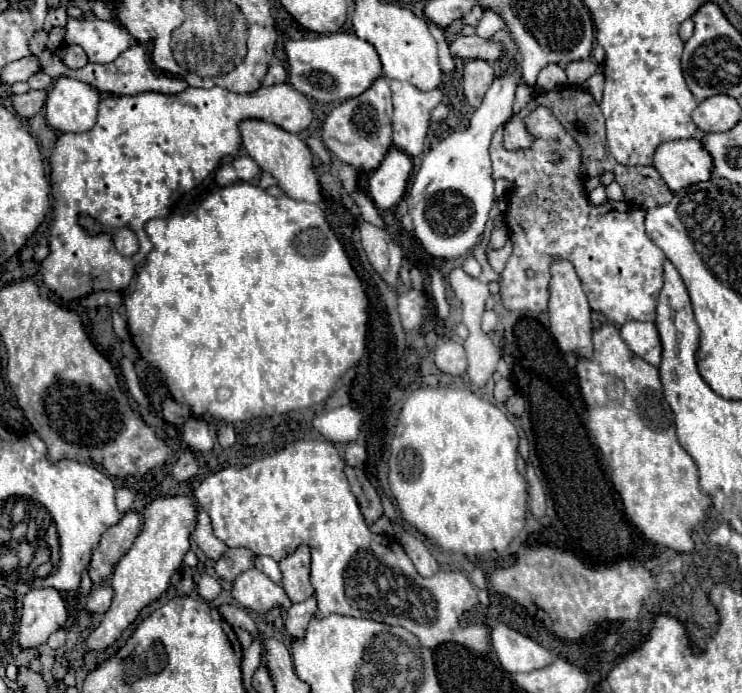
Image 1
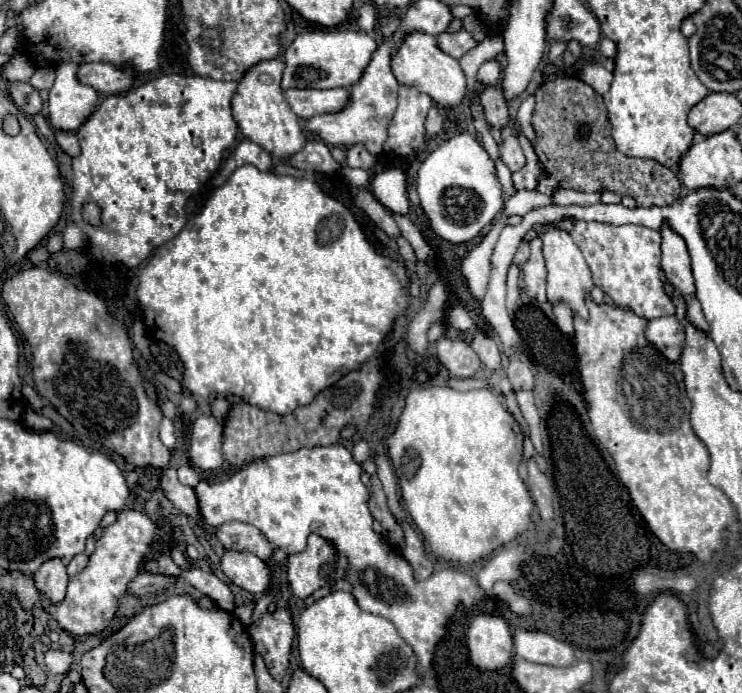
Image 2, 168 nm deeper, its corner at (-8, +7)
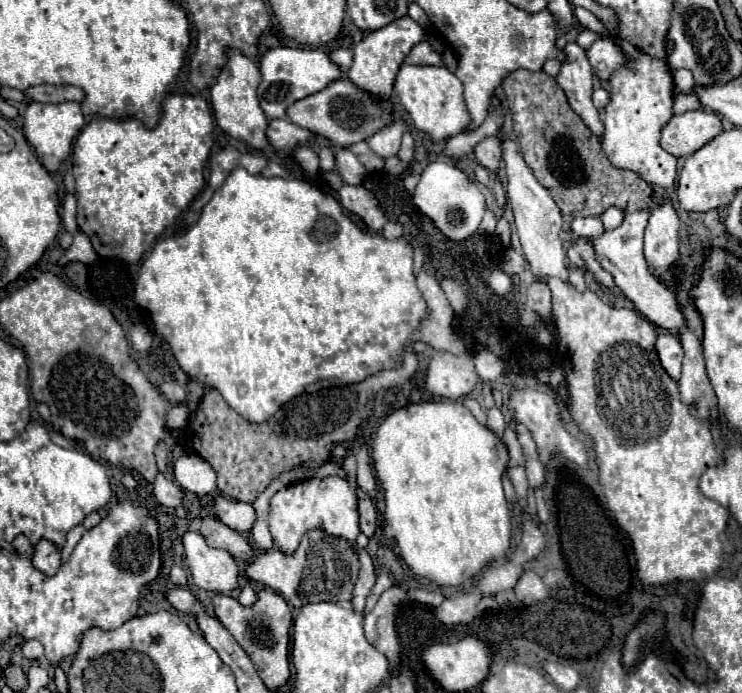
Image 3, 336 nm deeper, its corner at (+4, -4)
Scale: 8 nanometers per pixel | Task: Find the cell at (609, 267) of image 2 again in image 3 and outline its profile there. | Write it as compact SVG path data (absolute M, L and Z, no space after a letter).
M586 237L574 239L574 241L568 245L566 255L568 255L568 261L570 261L572 267L588 271L588 273L594 277L594 281L602 283L604 287L612 289L614 293L622 293L620 287L616 287L612 275L608 275L608 271L604 271L604 267L600 267L600 263L598 263L598 259L596 259L596 253L594 253L594 247L592 247L592 241L590 241L590 239L586 239Z

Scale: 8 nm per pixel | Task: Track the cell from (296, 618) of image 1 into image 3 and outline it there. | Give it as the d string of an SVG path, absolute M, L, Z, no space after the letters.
M358 549L358 555L360 555L360 575L358 575L358 581L352 591L352 605L356 611L364 611L366 597L376 581L376 571L374 571L374 561L366 553L366 549Z

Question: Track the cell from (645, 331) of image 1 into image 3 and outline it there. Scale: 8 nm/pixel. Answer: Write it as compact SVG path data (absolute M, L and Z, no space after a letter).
M660 333L656 343L654 343L654 349L658 353L658 359L664 367L664 371L674 379L678 381L680 379L680 367L682 367L682 347L678 343L678 339L670 333Z

